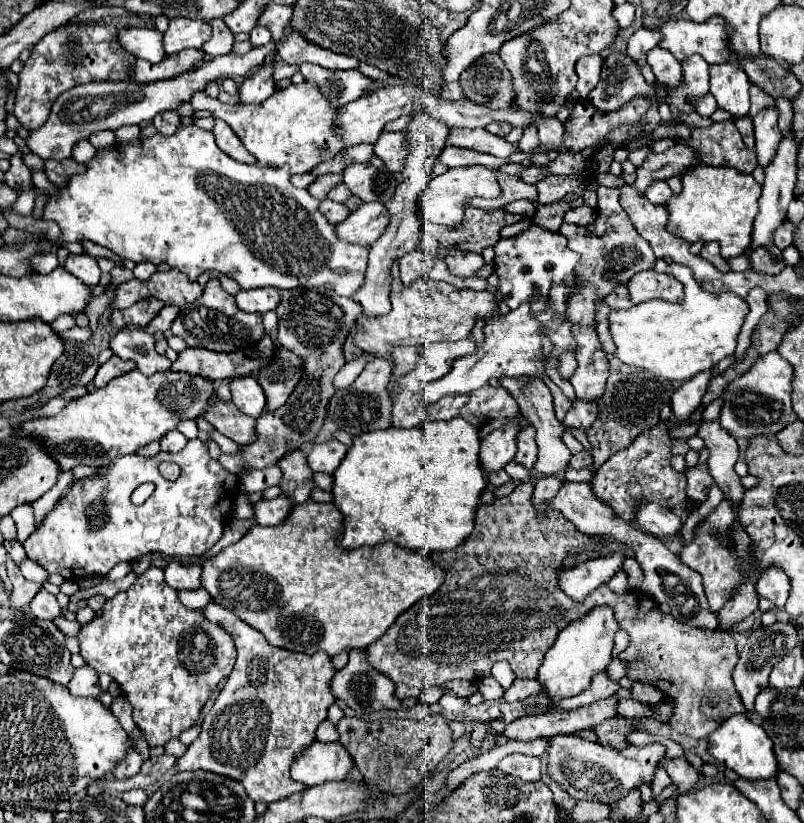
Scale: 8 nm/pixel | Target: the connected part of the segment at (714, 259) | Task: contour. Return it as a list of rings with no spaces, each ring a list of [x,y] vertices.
[[[706,242],[704,248],[702,248],[702,252],[700,252],[700,256],[706,258],[708,262],[712,262],[722,272],[728,272],[730,270],[730,264],[728,264],[728,260],[724,260],[720,256],[720,246],[716,242]]]

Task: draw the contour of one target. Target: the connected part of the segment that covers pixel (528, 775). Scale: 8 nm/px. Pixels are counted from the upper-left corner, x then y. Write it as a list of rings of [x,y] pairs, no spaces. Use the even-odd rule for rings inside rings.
[[[508,754],[498,768],[502,772],[508,772],[512,776],[522,778],[524,782],[540,780],[540,758],[536,756],[526,756],[526,754]]]

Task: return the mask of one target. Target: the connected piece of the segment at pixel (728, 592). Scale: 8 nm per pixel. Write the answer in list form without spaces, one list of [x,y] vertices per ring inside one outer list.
[[[696,528],[696,538],[682,548],[680,560],[702,576],[702,586],[708,598],[710,612],[718,616],[720,608],[728,602],[728,596],[732,596],[732,588],[736,586],[736,552],[728,548],[720,548],[720,542],[716,540],[716,536],[706,534],[704,528]]]

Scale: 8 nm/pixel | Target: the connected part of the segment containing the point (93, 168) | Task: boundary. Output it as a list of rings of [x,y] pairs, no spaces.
[[[180,126],[176,130],[176,134],[164,138],[160,134],[152,136],[152,138],[138,138],[138,142],[134,144],[126,144],[126,146],[116,146],[116,148],[106,148],[106,150],[98,150],[98,154],[94,156],[94,160],[88,164],[86,174],[78,174],[72,176],[70,184],[66,188],[60,190],[60,198],[50,198],[50,202],[44,208],[44,220],[54,220],[60,226],[60,240],[58,246],[66,244],[66,242],[82,242],[82,240],[92,240],[108,250],[112,250],[114,254],[122,256],[122,258],[130,258],[136,264],[140,262],[152,262],[152,264],[160,264],[166,262],[170,268],[176,268],[180,272],[184,272],[190,280],[196,280],[202,272],[206,270],[218,270],[230,278],[234,278],[242,288],[262,288],[262,286],[274,286],[278,290],[284,288],[320,288],[326,284],[332,284],[332,288],[340,294],[340,296],[352,296],[364,282],[364,272],[366,272],[366,260],[368,260],[368,246],[360,246],[360,244],[348,244],[342,238],[336,236],[336,226],[330,224],[326,220],[326,216],[320,212],[320,200],[312,198],[308,194],[308,190],[302,188],[294,188],[290,184],[290,172],[288,168],[268,168],[268,166],[250,166],[250,164],[242,164],[232,160],[230,156],[226,156],[214,142],[212,132],[200,130],[196,126]]]

